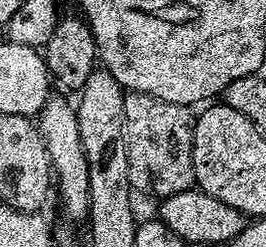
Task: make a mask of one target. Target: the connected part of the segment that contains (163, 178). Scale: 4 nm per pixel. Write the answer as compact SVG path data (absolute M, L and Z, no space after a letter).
M130 92L124 100L124 116L131 187L137 193L139 190L142 194L155 194L158 200L191 189L195 185L192 160L195 111L156 96Z

